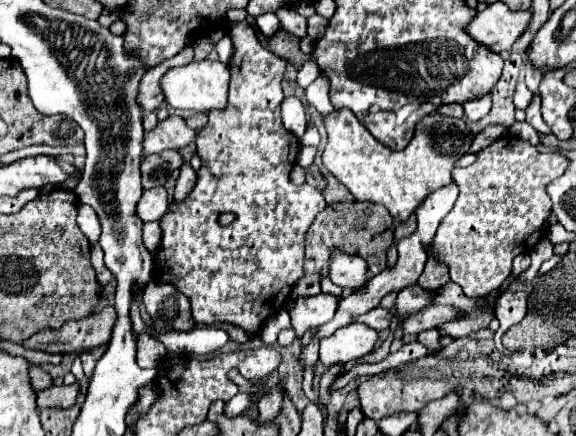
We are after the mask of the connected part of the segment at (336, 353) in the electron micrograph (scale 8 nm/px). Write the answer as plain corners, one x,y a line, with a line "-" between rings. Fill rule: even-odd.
350,323
348,327
336,329
330,337
320,339
318,361
326,367
336,363
348,363
368,355
378,341
378,333
362,323

